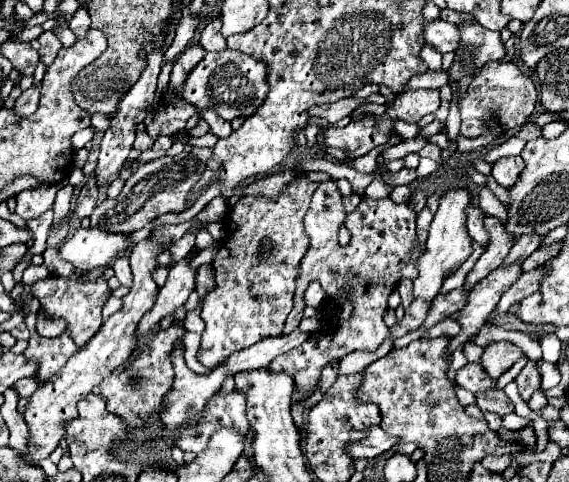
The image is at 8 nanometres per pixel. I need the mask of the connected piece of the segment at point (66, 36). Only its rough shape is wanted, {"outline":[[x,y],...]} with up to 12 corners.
{"outline":[[55,17],[55,35],[65,47],[77,37],[68,27],[65,17]]}

